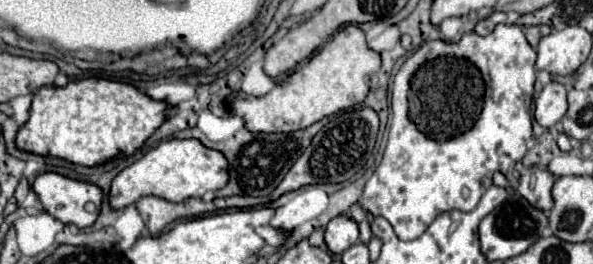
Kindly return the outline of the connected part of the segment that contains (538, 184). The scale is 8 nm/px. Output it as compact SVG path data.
M531 166L527 168L521 178L519 178L519 188L517 192L535 208L549 212L553 206L553 198L551 198L551 188L553 188L555 176L543 168Z

